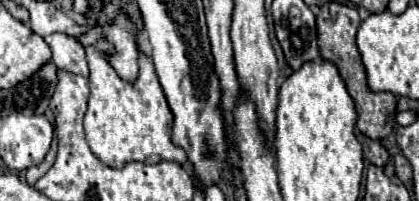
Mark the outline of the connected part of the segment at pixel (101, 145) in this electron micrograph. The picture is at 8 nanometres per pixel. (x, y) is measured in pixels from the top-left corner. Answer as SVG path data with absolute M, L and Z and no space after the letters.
M99 40L95 46L87 46L89 60L89 102L83 118L85 138L91 152L111 168L123 168L129 162L157 164L163 160L187 164L187 152L171 142L171 126L173 112L167 104L165 92L157 80L153 62L141 52L139 56L139 78L137 82L125 82L117 76L117 72L109 66L107 60L99 56L99 52L113 52L113 46L107 40Z

